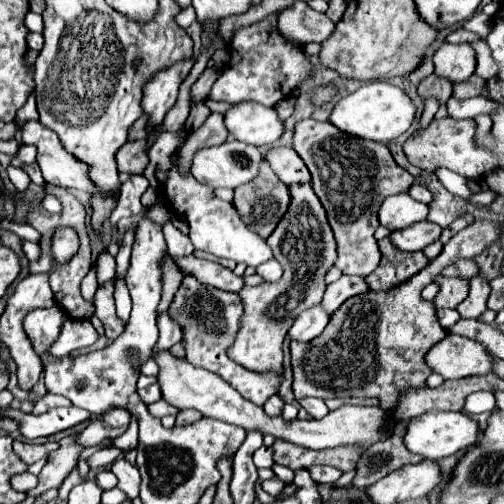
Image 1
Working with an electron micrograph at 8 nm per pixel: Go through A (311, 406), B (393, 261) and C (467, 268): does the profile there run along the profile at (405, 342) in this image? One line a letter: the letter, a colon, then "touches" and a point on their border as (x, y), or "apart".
A: touches (312, 396)
B: touches (401, 282)
C: touches (454, 263)

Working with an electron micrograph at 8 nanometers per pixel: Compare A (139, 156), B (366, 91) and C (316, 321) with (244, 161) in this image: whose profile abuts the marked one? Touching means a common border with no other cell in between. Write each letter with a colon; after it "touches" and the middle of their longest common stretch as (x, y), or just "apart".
A: apart
B: apart
C: apart

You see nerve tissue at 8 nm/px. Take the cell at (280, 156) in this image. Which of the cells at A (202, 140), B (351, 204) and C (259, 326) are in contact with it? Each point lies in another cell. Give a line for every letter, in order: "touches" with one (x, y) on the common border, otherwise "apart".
A: apart
B: touches (303, 162)
C: touches (299, 183)

